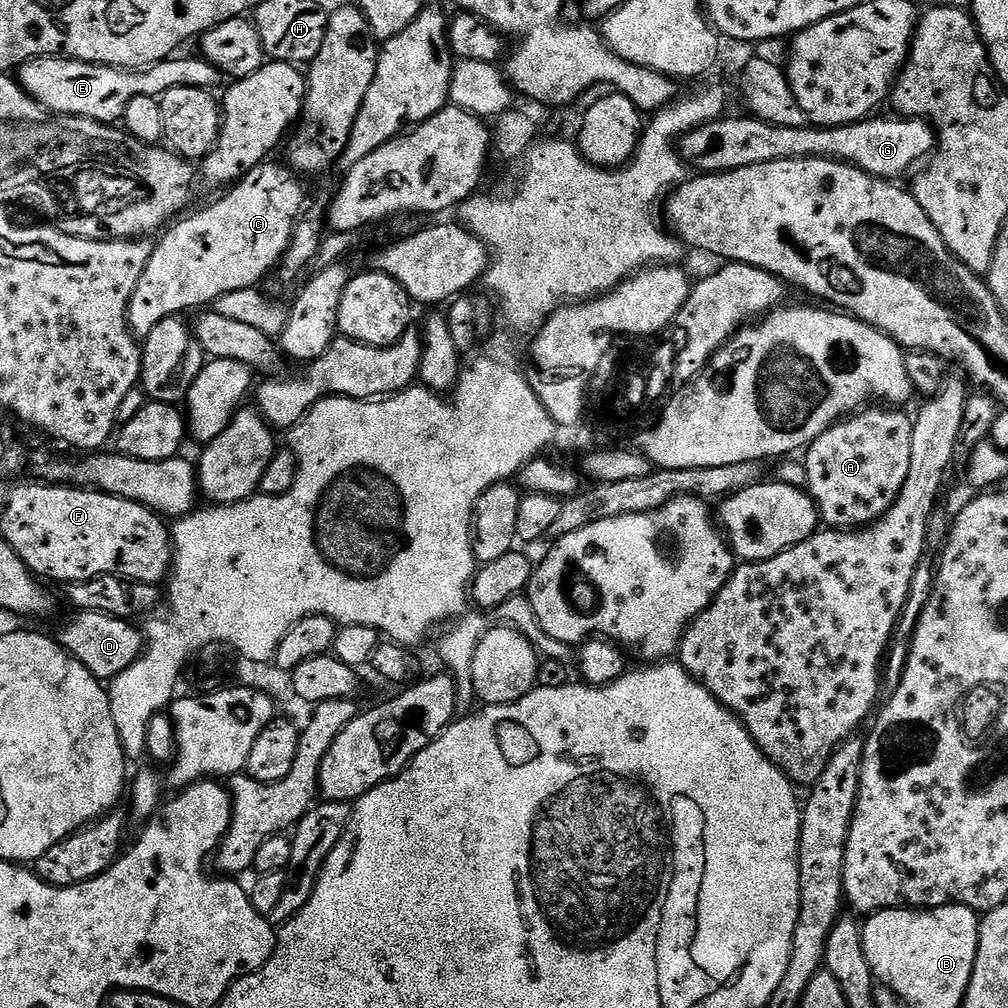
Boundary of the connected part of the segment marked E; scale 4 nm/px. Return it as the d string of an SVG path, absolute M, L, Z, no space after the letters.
M196 54L179 56L159 60L157 64L139 70L87 64L67 56L40 56L20 65L18 83L46 112L57 116L81 116L97 120L99 124L115 125L123 121L126 106L135 96L159 98L175 88L216 90L222 81L222 73L210 61Z

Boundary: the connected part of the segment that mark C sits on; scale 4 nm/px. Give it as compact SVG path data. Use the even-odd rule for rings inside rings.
M272 163L254 166L221 200L193 216L177 219L161 240L155 241L150 262L130 298L128 326L133 336L148 336L158 322L184 314L187 308L215 305L222 294L263 285L263 280L277 271L292 244L308 192L303 179L287 163Z

